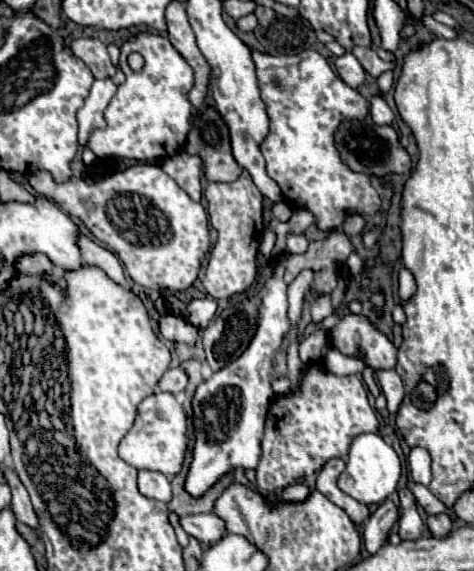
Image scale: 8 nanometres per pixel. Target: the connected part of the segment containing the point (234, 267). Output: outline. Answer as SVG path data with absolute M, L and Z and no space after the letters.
M241 173L241 177L233 183L209 183L205 189L205 197L209 201L207 213L213 229L217 231L219 239L209 255L207 273L203 279L205 291L215 297L229 297L235 293L243 293L257 275L257 249L261 243L261 201L263 195L253 185L249 173Z

